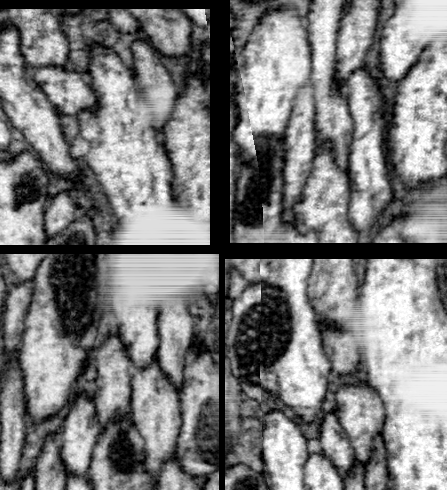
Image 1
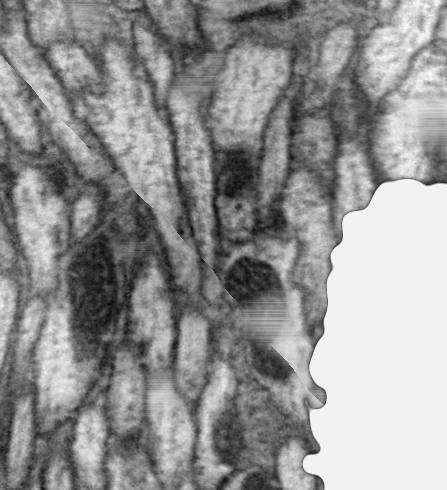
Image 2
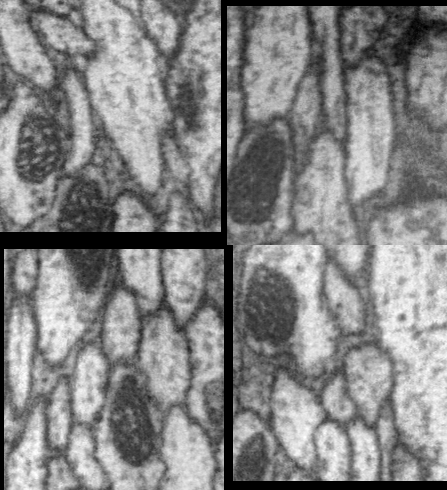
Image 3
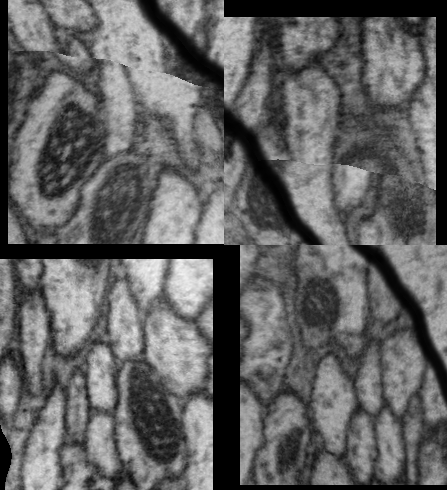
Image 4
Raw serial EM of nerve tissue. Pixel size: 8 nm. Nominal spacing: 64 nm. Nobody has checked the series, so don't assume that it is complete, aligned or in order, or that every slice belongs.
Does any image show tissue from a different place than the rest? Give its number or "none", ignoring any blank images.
none

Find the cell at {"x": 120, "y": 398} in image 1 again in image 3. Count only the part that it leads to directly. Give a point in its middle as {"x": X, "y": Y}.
{"x": 122, "y": 321}

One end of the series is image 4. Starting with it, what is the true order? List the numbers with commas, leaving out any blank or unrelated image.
4, 3, 1, 2

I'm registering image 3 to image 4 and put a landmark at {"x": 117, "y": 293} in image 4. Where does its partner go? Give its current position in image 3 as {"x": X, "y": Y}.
{"x": 116, "y": 283}

